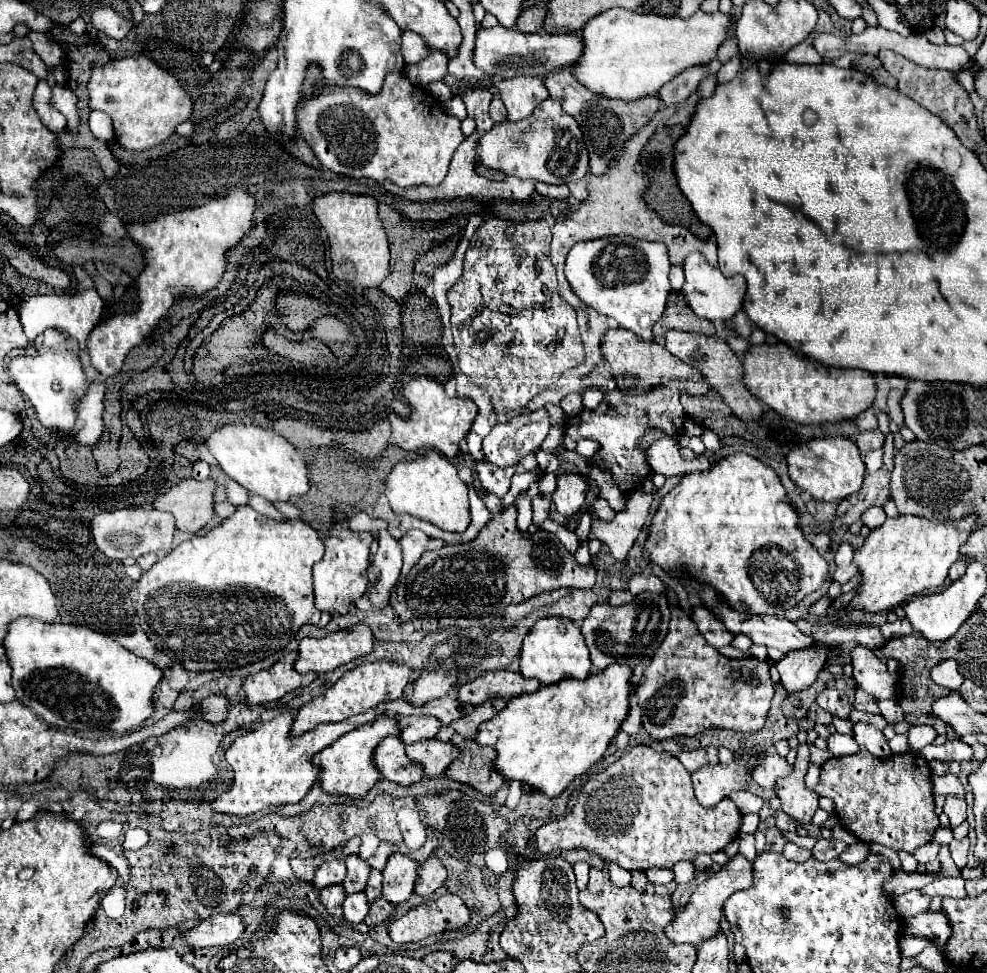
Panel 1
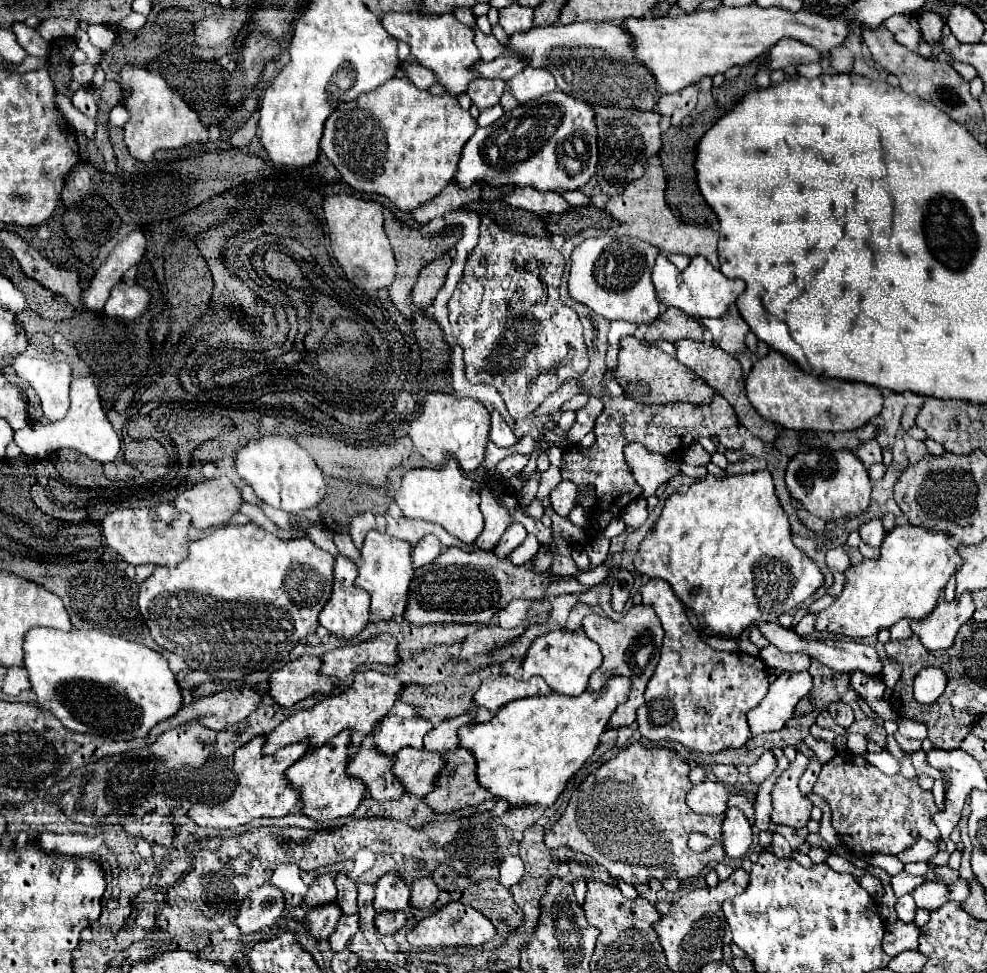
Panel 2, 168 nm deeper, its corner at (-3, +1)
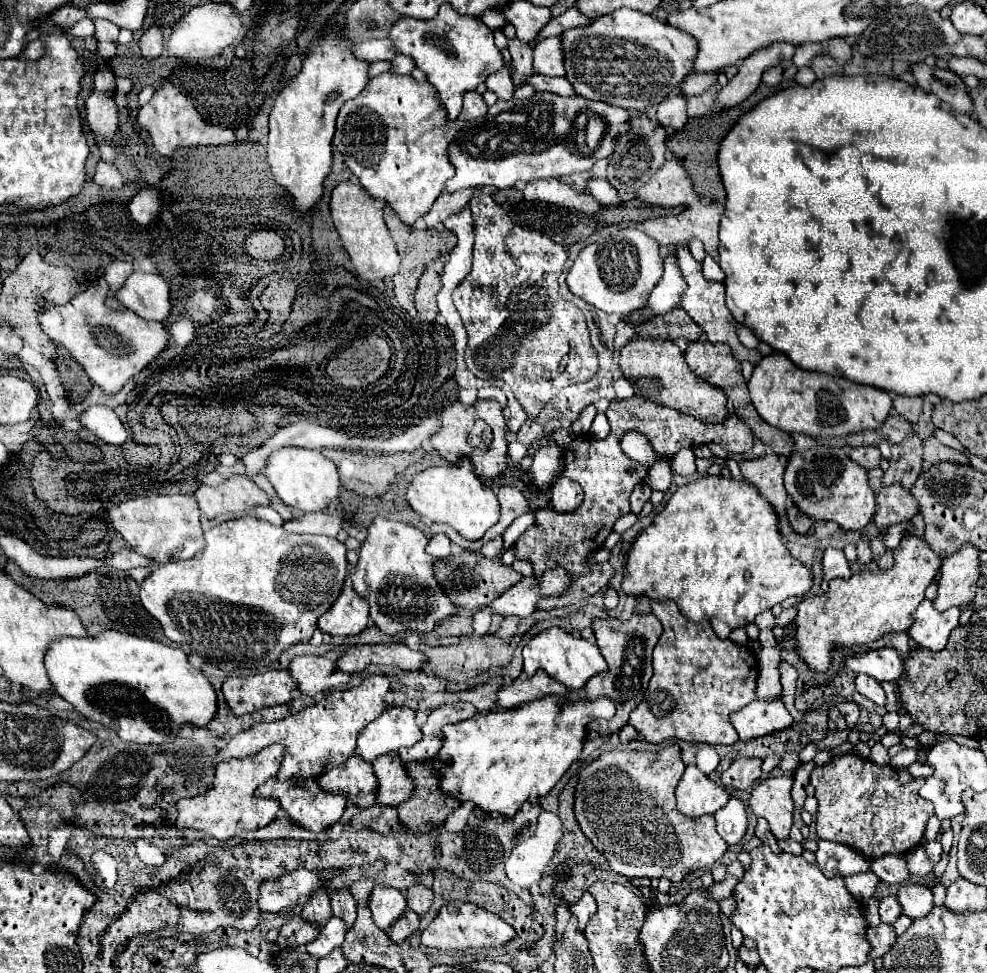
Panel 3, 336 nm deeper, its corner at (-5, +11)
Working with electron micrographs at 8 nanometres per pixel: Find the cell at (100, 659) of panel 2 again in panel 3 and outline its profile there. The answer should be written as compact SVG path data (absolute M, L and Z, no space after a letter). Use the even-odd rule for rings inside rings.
M113 629L87 639L61 637L51 643L45 655L45 667L53 689L65 701L69 701L85 719L109 727L129 743L171 743L185 725L205 727L217 713L217 693L209 679L189 663L183 649L153 639L141 639Z

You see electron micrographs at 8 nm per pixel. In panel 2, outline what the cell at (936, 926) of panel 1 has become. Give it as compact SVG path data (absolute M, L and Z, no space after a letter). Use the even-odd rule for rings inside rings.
M897 919L895 923L887 925L885 939L883 939L883 949L885 949L887 955L895 957L901 951L917 949L919 939L921 939L921 929L913 921L905 923L905 921Z

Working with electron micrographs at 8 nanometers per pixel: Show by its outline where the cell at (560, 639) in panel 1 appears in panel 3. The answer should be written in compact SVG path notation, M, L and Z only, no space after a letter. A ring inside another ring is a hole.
M551 627L529 639L527 645L523 647L523 659L525 659L523 665L525 677L533 677L537 669L543 669L549 677L557 679L567 689L581 689L593 675L607 671L607 663L599 653L597 645L593 645L587 639L575 639L571 633L559 627Z

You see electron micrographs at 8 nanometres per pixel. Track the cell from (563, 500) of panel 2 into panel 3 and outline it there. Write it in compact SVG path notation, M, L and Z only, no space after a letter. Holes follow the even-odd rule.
M563 475L553 483L553 487L551 487L553 511L557 511L557 513L575 511L581 501L583 501L583 489L579 487L579 483L575 483Z

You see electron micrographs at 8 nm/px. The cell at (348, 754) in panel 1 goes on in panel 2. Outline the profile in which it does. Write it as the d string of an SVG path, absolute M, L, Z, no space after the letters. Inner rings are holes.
M341 731L325 745L311 749L285 773L287 779L301 791L303 813L313 817L319 823L351 815L361 805L361 799L365 795L365 785L359 779L349 779L347 773L349 743L351 743L351 731Z

